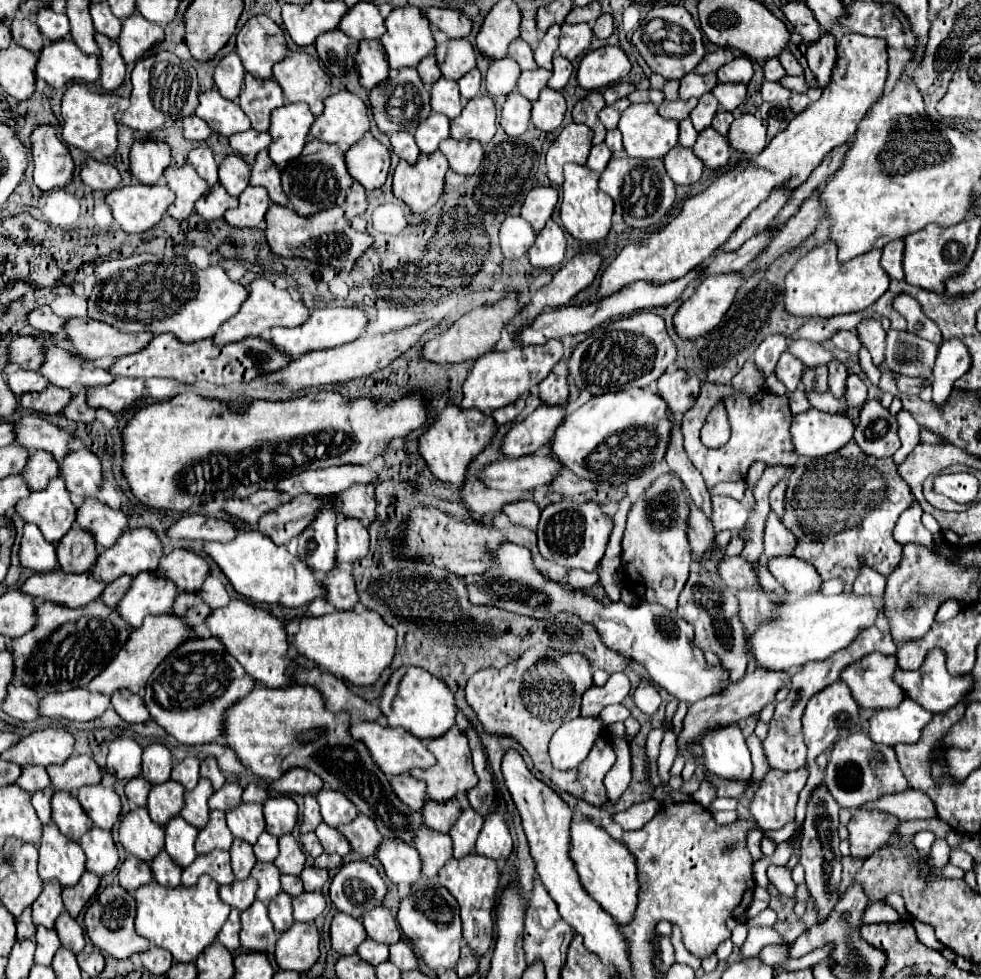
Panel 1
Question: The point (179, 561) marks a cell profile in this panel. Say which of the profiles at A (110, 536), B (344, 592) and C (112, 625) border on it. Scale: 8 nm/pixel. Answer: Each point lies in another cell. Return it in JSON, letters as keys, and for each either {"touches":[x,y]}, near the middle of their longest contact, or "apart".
{"A":"apart","B":"apart","C":"apart"}

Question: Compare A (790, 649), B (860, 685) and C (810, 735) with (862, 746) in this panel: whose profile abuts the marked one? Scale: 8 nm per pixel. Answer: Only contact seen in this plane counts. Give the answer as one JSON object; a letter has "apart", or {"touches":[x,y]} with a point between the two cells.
{"A":"apart","B":"apart","C":{"touches":[842,737]}}

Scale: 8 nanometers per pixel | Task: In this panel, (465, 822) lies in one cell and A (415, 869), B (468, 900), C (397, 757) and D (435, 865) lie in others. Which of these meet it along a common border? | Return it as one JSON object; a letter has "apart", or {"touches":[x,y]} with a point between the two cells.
{"A":"apart","B":{"touches":[464,856]},"C":"apart","D":{"touches":[452,845]}}

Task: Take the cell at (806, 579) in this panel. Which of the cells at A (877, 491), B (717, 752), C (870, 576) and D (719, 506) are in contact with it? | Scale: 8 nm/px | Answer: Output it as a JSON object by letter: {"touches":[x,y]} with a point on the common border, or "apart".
{"A":{"touches":[809,564]},"B":"apart","C":"apart","D":"apart"}

